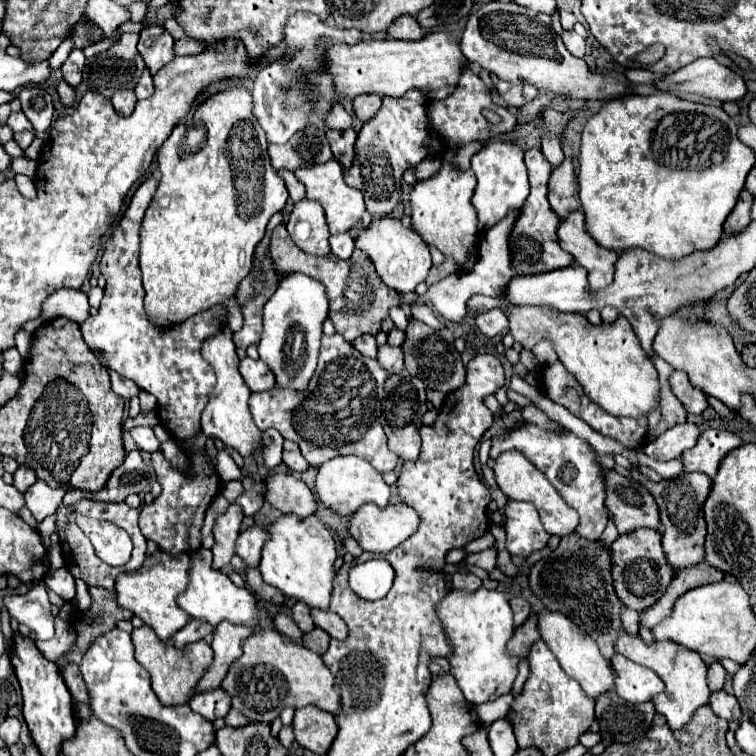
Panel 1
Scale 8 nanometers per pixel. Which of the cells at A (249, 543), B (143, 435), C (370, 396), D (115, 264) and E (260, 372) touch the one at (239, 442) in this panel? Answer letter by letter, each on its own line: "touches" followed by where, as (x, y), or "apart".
A: apart
B: apart
C: touches (251, 414)
D: touches (213, 372)
E: touches (243, 377)

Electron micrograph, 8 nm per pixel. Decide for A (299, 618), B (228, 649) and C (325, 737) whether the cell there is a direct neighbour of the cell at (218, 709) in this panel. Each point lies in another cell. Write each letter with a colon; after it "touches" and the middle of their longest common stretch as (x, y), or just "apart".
A: apart
B: touches (209, 690)
C: apart

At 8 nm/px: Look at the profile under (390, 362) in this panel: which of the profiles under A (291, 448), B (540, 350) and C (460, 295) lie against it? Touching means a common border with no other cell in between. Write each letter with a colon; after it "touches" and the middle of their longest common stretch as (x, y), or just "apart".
A: apart
B: apart
C: apart

